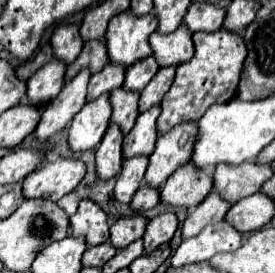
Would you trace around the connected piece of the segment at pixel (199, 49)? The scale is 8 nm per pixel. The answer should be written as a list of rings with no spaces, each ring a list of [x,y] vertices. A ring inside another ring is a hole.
[[[218,30],[218,32],[200,32],[192,36],[194,40],[194,56],[190,62],[180,64],[176,68],[176,78],[166,92],[160,108],[160,116],[156,122],[158,134],[166,134],[174,126],[182,122],[196,122],[204,110],[212,104],[224,104],[230,102],[236,94],[240,72],[242,72],[242,62],[244,62],[244,40],[240,34],[232,34],[228,30]]]

